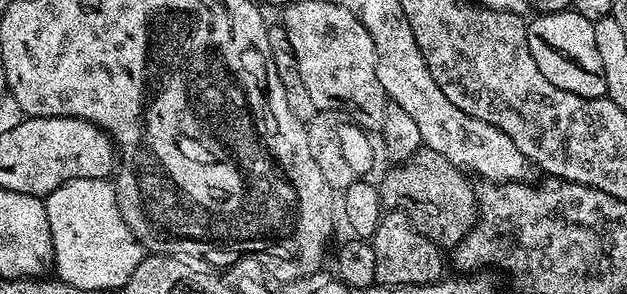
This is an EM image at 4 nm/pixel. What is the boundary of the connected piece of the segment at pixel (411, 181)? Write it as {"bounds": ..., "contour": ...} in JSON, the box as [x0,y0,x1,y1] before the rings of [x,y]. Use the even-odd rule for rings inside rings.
{"bounds":[378,147,477,251],"contour":[[[421,147],[417,153],[411,153],[405,161],[393,164],[385,172],[384,178],[378,184],[380,202],[385,210],[405,213],[412,226],[422,235],[426,235],[426,239],[430,239],[434,244],[440,246],[441,250],[451,251],[476,225],[477,190],[474,185],[472,189],[468,180],[470,180],[469,174],[454,163],[450,163],[450,159],[446,159],[446,155],[438,155],[438,151]]]}

